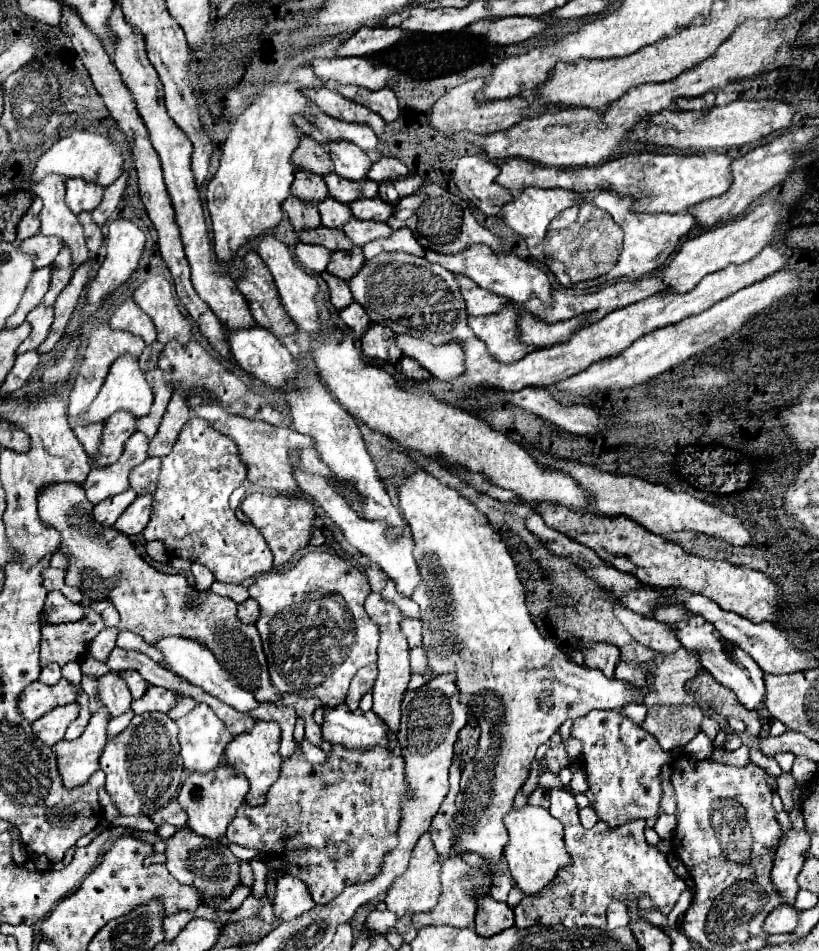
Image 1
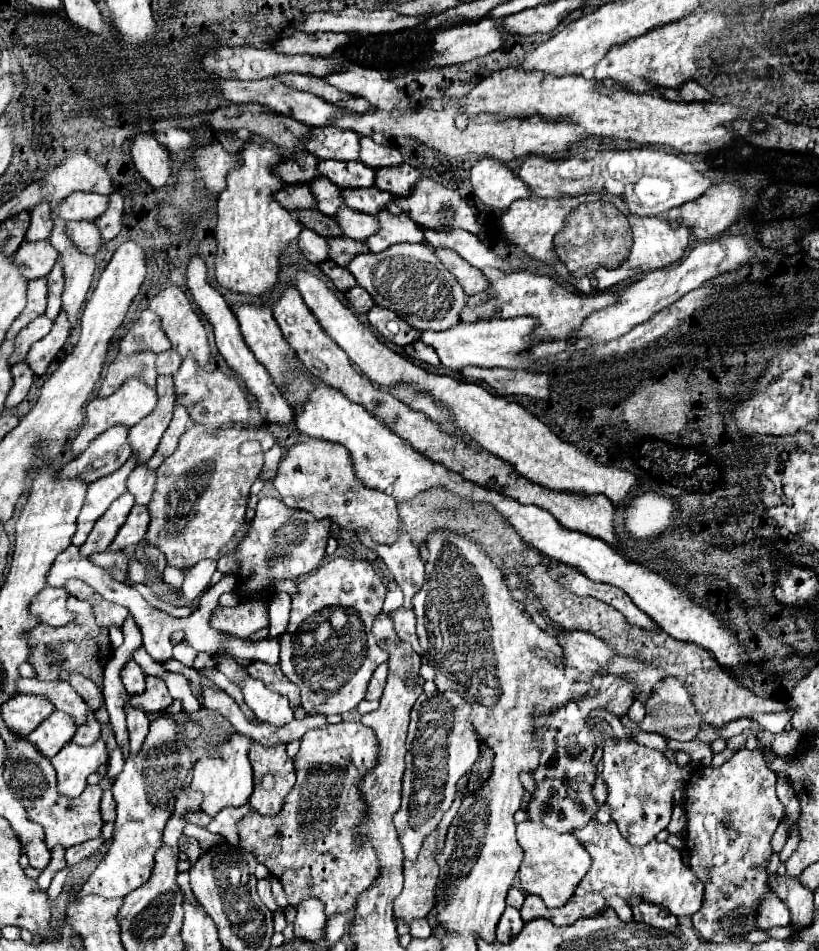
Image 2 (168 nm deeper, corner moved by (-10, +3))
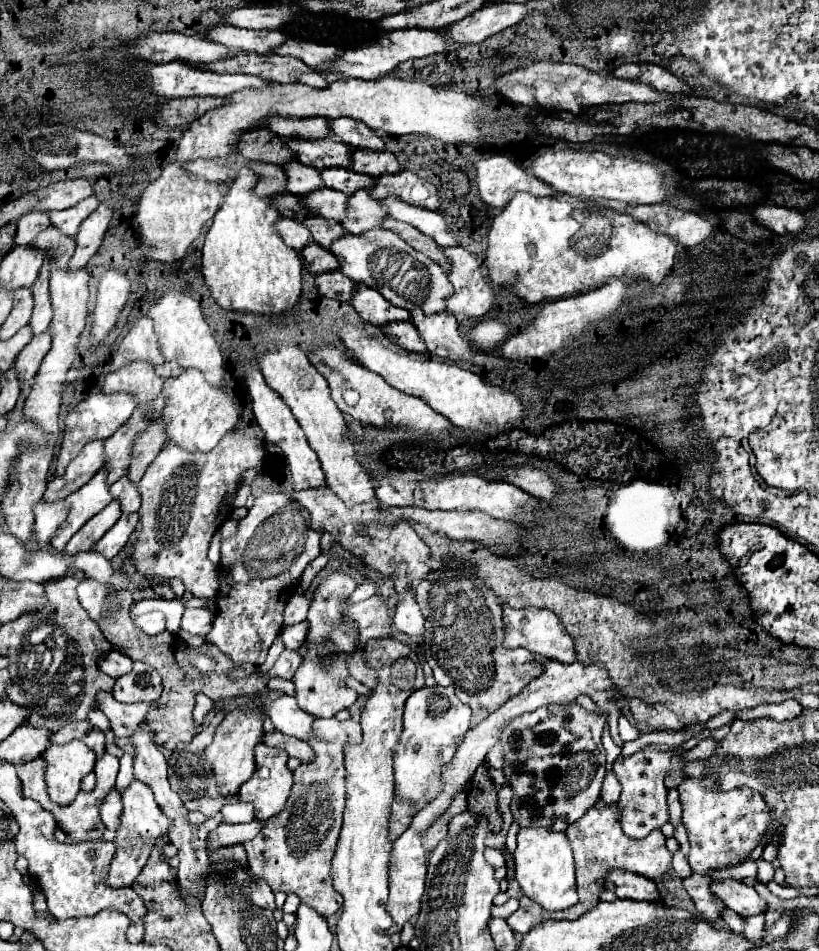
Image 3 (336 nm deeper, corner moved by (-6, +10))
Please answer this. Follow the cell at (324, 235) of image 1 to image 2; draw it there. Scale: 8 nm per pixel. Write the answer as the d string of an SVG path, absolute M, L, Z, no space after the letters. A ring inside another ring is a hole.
M316 209L298 213L298 221L300 221L304 227L312 229L314 233L318 233L318 235L322 235L322 237L340 237L340 235L342 235L340 225L338 225L332 217L326 217L326 215L322 215L320 211L316 211Z

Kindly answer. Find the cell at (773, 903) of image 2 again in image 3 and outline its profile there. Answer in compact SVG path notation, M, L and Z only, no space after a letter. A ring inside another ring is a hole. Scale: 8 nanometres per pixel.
M718 880L710 886L712 894L724 902L730 910L740 916L756 916L766 912L766 902L758 896L752 886L746 886L738 880Z

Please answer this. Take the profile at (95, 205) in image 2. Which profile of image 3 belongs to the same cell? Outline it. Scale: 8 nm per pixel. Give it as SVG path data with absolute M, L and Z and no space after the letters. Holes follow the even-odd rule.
M90 196L82 202L78 202L78 206L72 206L66 210L52 210L48 216L50 216L52 226L56 226L64 236L76 236L82 220L86 220L96 210L98 204L100 204L98 198Z

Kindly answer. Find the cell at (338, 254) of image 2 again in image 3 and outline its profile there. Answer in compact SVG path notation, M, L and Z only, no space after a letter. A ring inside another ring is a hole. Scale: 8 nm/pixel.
M310 216L304 220L304 226L310 230L312 240L318 242L324 248L330 248L330 244L340 238L342 234L346 234L346 230L342 230L340 222L336 220L326 220L322 216Z

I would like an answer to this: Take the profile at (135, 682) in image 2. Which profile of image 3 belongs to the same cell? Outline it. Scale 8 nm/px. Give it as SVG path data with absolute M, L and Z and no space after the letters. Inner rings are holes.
M110 650L110 652L106 652L106 654L102 654L102 656L98 658L98 668L100 668L104 674L112 676L112 678L120 678L122 674L128 674L132 664L134 664L134 662L132 662L130 658L126 658L126 654L122 654L122 652L118 652L118 650Z

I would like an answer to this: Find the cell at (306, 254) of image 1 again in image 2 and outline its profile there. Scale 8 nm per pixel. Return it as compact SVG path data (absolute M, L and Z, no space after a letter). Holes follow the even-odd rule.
M306 227L302 229L302 233L298 237L298 247L300 247L302 255L314 265L320 265L320 263L328 261L328 241L322 235L312 233Z

